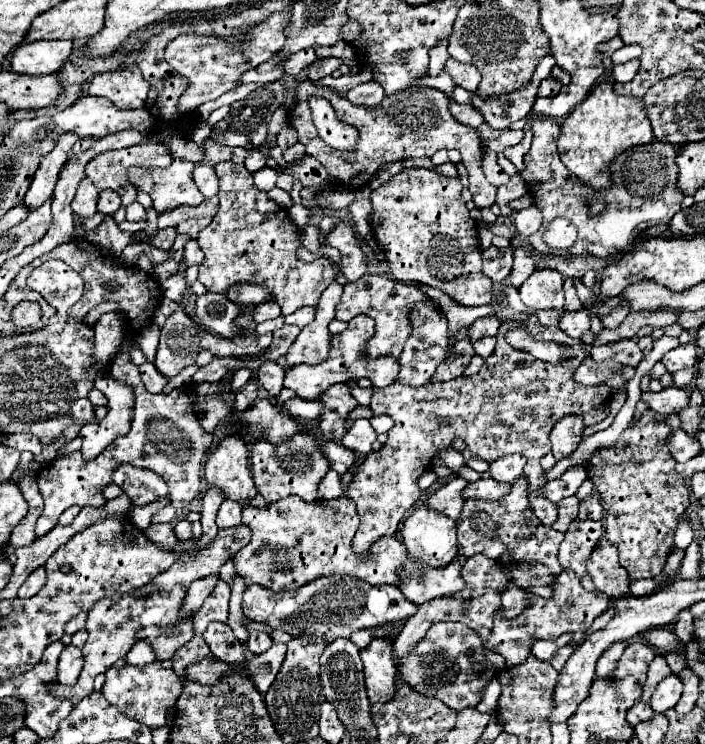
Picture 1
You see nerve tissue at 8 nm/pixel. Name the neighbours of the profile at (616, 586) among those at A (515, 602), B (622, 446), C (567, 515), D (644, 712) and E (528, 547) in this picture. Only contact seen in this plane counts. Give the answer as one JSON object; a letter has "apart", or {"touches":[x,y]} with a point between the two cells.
{"A":"apart","B":{"touches":[617,554]},"C":"apart","D":"apart","E":"apart"}

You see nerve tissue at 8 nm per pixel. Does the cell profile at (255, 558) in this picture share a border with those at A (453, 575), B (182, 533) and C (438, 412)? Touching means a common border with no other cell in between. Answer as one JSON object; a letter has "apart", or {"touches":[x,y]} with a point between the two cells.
{"A":{"touches":[398,568]},"B":"apart","C":{"touches":[351,500]}}

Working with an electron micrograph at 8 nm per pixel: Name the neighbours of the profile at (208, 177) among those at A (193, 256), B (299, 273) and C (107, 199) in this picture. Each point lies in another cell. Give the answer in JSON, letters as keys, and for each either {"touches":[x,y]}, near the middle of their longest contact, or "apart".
{"A":"apart","B":{"touches":[218,180]},"C":"apart"}

